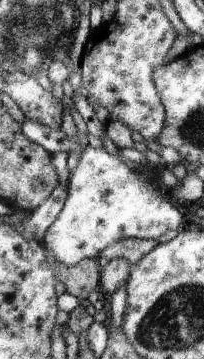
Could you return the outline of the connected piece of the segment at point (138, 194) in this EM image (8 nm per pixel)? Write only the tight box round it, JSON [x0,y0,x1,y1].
[21,119,186,265]

